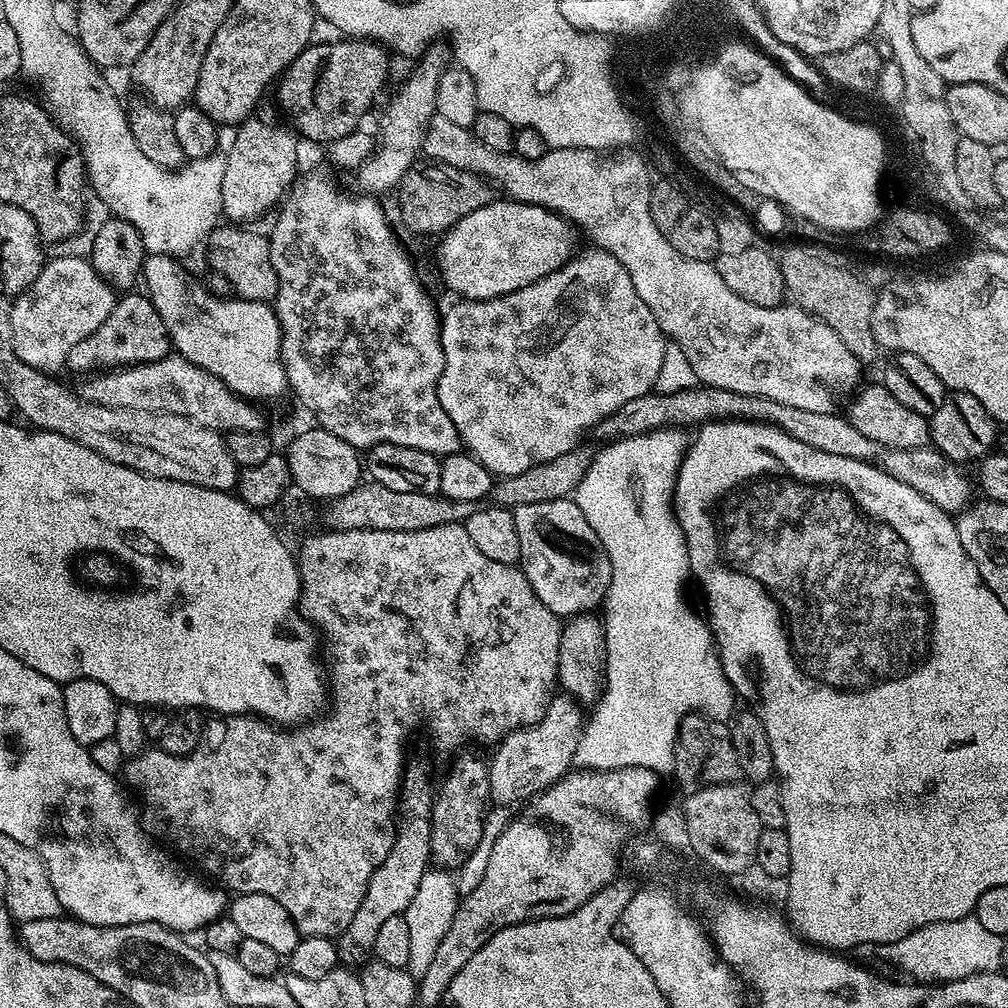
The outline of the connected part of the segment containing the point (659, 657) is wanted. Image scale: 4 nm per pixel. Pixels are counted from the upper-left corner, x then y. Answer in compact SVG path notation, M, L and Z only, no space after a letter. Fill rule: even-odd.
M680 426L670 428L657 428L654 432L643 432L640 436L625 436L618 440L613 440L601 452L597 451L592 457L592 464L586 470L582 482L578 482L574 493L574 499L578 510L586 514L586 522L598 534L606 554L610 558L612 567L612 577L608 593L604 595L602 605L602 623L604 625L604 687L600 693L600 699L596 701L590 712L590 719L585 723L583 732L578 738L578 750L574 750L573 765L580 770L595 770L597 772L609 772L615 768L629 768L638 766L648 768L657 774L671 773L674 765L672 759L676 753L676 735L678 726L684 716L689 716L691 712L699 712L712 720L727 721L733 715L738 704L738 697L732 690L732 683L726 678L722 668L720 655L716 653L716 642L712 638L712 631L708 628L703 619L700 620L688 609L688 604L684 601L684 579L689 579L690 569L688 567L688 547L684 541L684 532L680 528L680 523L676 521L674 511L674 493L676 491L676 471L680 469L680 464L684 460L684 454L688 450L689 437L684 437L685 429Z

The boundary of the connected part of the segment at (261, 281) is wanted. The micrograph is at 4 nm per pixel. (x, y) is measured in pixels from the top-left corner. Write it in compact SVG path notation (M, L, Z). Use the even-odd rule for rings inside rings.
M228 222L213 228L206 236L208 260L212 263L213 270L233 288L231 291L237 297L244 300L275 301L278 274L274 274L274 262L270 262L268 236L259 236L248 228L251 227L233 226Z

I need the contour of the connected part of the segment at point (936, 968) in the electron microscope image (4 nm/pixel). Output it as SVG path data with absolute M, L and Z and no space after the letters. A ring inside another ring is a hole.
M976 915L963 916L953 920L943 920L937 924L928 924L924 928L915 928L906 938L898 942L883 945L882 952L896 968L905 972L905 977L916 982L947 982L970 978L983 972L1000 972L1000 963L1004 960L1005 937L985 930Z

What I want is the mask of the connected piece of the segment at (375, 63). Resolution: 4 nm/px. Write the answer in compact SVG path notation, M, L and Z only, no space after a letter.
M336 38L340 40L332 40L329 44L319 44L319 42L313 42L308 45L307 48L302 50L302 54L298 54L298 58L294 58L294 62L288 65L284 69L282 75L279 77L278 85L280 89L277 90L276 96L280 99L280 108L289 116L287 119L290 121L291 127L295 129L301 137L304 136L308 140L313 140L316 144L321 146L327 146L333 144L338 138L342 138L346 134L357 131L361 127L360 119L367 114L372 108L372 103L376 100L376 95L380 92L380 87L384 84L384 79L388 76L388 56L390 52L387 47L383 44L376 43L375 40L369 40L367 38Z

